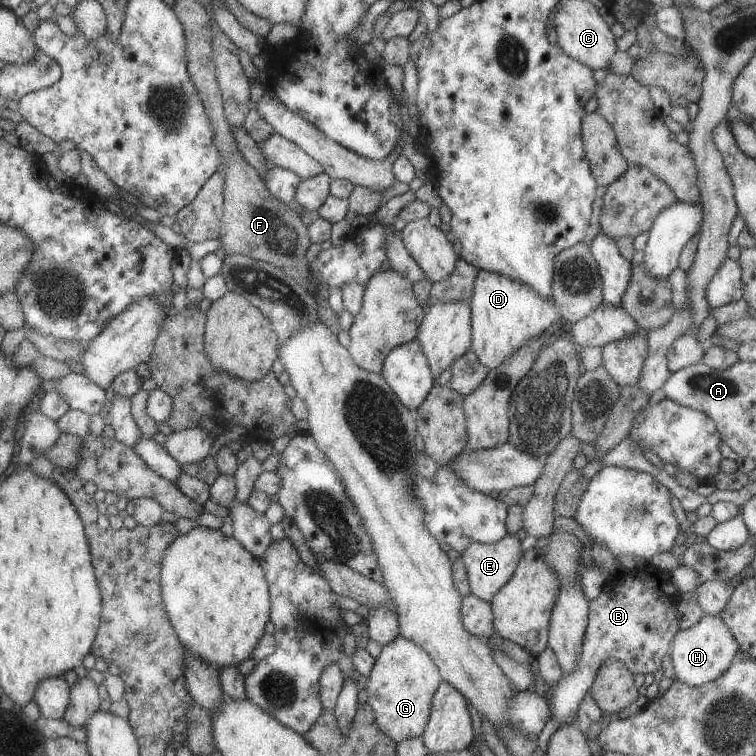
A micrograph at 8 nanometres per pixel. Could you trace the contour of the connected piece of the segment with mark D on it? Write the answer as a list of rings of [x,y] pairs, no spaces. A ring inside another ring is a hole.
[[[478,269],[477,271],[476,277],[474,278],[474,289],[469,301],[471,303],[470,325],[472,328],[470,349],[477,355],[478,361],[483,364],[483,366],[486,366],[488,370],[497,368],[497,366],[499,366],[499,364],[501,364],[518,346],[521,346],[526,340],[529,340],[530,338],[539,337],[543,330],[545,330],[548,326],[551,326],[553,322],[557,322],[557,320],[559,320],[559,318],[561,317],[559,314],[558,306],[554,303],[552,297],[543,298],[533,289],[530,289],[529,286],[523,284],[522,282],[519,282],[518,280],[483,269]]]

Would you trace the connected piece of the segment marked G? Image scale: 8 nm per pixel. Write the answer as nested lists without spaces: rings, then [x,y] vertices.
[[[397,636],[391,642],[384,644],[380,653],[374,659],[374,665],[368,674],[368,682],[365,688],[368,694],[366,702],[374,712],[375,722],[379,730],[396,743],[405,739],[420,737],[427,720],[429,720],[433,693],[437,690],[441,681],[442,678],[435,663],[418,644],[404,639],[402,636]]]

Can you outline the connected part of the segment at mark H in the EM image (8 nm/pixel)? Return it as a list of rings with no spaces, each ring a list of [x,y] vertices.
[[[703,615],[687,629],[679,629],[674,636],[669,656],[675,680],[691,686],[701,686],[721,676],[732,665],[739,645],[719,615]]]

